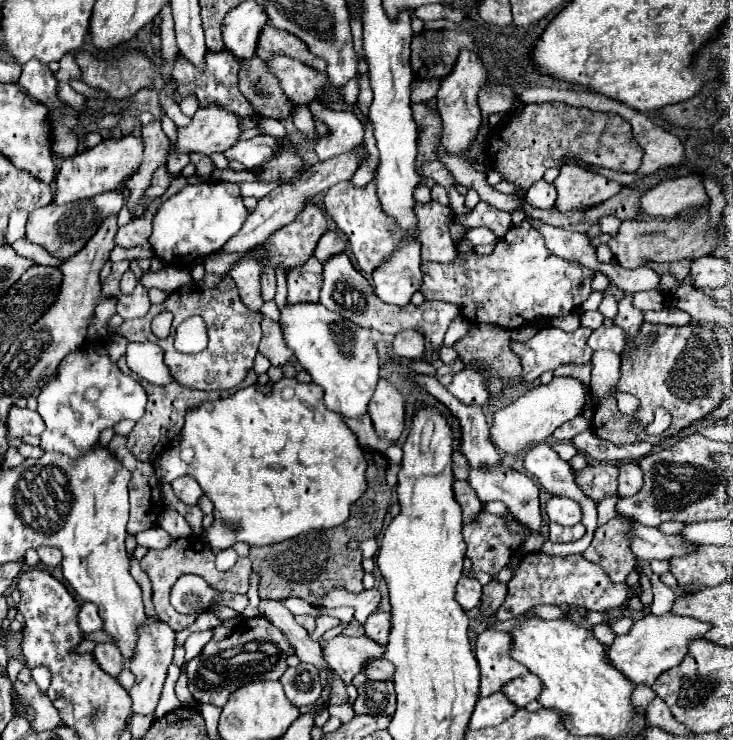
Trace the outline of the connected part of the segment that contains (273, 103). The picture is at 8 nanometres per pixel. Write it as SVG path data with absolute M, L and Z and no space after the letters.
M254 56L250 62L242 62L238 74L238 87L242 94L262 116L288 118L290 102L280 88L280 82L274 74L266 74L266 64Z

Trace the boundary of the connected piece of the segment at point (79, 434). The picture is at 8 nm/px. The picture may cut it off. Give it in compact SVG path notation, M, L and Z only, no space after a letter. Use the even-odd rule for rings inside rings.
M88 344L76 352L70 352L58 366L58 374L38 396L38 414L42 416L46 430L40 434L40 448L44 452L62 452L70 458L78 458L94 448L100 432L112 428L116 422L130 418L138 420L146 408L146 392L132 378L122 374L116 362L108 358L104 344ZM98 388L98 398L88 400L86 392Z

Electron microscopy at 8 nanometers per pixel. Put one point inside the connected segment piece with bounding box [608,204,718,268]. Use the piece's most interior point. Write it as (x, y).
(660, 240)

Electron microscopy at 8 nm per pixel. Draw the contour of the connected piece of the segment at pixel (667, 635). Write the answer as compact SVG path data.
M672 612L662 614L662 616L646 614L644 618L634 622L634 626L628 634L616 636L612 646L608 646L608 662L612 666L616 666L616 670L620 670L632 684L652 686L654 680L662 672L666 672L682 662L682 658L688 652L688 642L702 638L708 630L710 630L710 624L694 620L694 618L676 616Z

